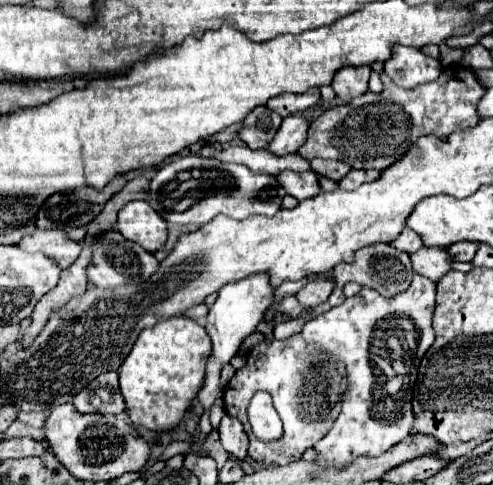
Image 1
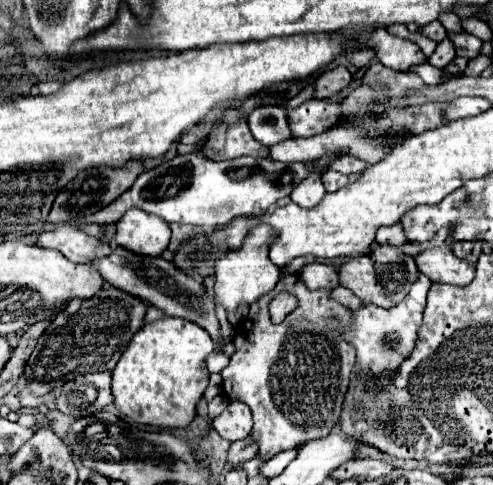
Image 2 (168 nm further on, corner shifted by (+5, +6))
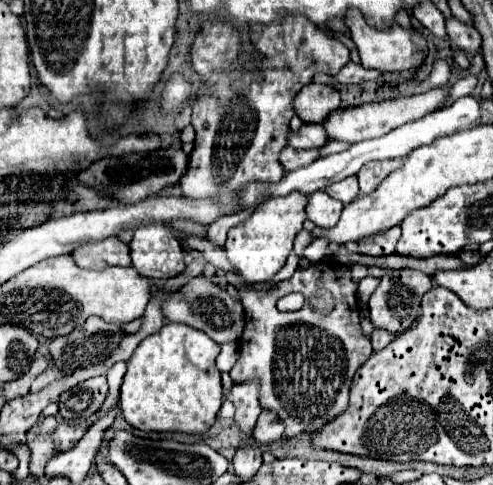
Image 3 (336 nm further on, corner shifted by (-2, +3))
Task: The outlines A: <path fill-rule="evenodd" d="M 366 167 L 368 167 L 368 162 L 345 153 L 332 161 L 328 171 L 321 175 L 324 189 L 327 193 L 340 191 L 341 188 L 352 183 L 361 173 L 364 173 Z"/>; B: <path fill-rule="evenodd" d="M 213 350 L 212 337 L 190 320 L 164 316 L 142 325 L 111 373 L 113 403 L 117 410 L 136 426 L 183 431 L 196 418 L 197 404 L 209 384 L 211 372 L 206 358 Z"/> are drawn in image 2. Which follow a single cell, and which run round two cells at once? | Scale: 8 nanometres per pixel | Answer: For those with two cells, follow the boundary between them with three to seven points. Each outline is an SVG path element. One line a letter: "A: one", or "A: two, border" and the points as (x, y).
A: two, border (329, 169), (332, 168), (346, 175), (355, 174), (357, 176)
B: one

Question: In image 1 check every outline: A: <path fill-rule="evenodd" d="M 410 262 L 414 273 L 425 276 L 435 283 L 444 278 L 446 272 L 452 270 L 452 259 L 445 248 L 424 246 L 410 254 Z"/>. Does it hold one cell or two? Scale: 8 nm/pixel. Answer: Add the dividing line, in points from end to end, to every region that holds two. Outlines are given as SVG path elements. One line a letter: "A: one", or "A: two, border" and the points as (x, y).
A: one

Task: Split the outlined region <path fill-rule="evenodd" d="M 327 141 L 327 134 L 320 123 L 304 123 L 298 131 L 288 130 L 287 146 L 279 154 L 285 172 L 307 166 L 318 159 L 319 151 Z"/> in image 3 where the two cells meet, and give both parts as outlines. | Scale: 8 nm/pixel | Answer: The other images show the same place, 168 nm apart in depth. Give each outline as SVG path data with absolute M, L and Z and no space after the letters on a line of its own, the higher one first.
M304 123L298 131L288 130L287 146L305 150L321 148L328 141L320 123Z
M285 146L279 154L279 161L285 172L294 171L318 159L319 151L321 151L321 148L298 150Z

